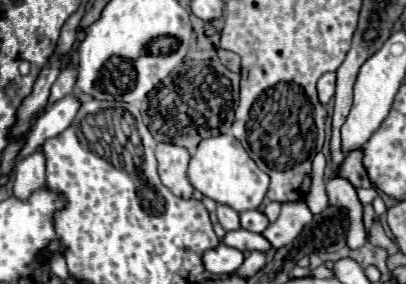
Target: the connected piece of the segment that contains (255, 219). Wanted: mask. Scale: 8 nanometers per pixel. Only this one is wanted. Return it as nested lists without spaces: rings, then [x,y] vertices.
[[[254,209],[254,211],[244,211],[244,213],[240,213],[240,225],[242,225],[244,229],[248,229],[248,231],[262,233],[262,231],[266,231],[266,227],[270,225],[270,221],[268,221],[268,217],[266,217],[262,211]]]

